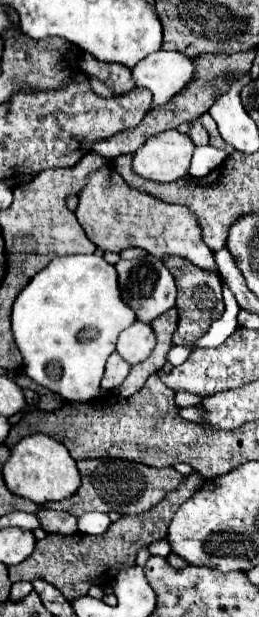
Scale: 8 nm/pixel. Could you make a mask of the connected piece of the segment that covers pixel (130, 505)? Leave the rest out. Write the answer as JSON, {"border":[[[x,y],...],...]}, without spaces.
{"border":[[[96,458],[96,460],[78,460],[78,470],[82,476],[82,486],[78,492],[60,502],[46,502],[42,508],[64,510],[80,516],[84,512],[118,512],[118,514],[142,514],[156,506],[168,492],[176,490],[184,480],[174,468],[152,468],[146,464],[114,458]]]}

